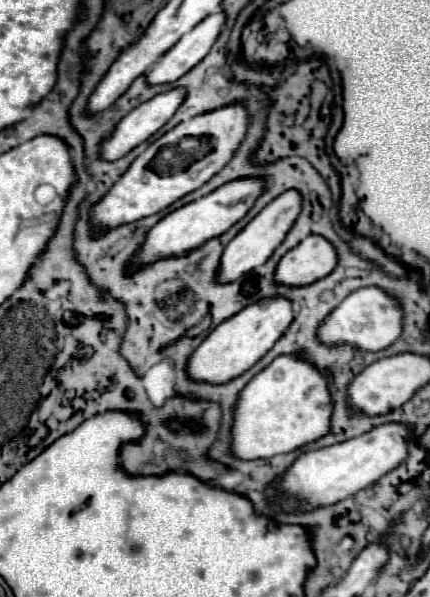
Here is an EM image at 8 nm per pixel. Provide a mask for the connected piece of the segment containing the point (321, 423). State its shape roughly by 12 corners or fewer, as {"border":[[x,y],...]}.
{"border":[[280,355],[238,395],[230,455],[290,453],[330,429],[326,375]]}

